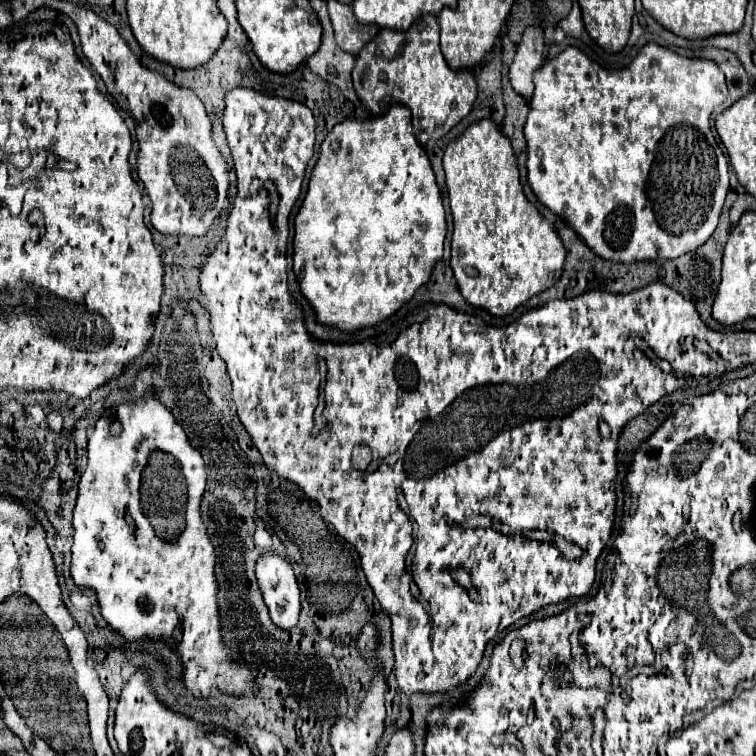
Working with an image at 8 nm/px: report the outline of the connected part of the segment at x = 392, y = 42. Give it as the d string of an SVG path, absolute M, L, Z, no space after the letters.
M421 16L407 32L381 30L373 42L357 54L353 84L359 100L375 114L385 114L389 104L403 102L413 112L413 132L421 144L439 140L459 124L473 108L477 84L471 70L453 70L439 46L437 16Z

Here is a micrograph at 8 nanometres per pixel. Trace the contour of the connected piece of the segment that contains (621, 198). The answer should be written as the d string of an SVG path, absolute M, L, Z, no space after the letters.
M647 44L639 50L633 62L623 70L607 70L589 60L581 50L567 48L559 56L547 60L533 74L535 92L529 100L529 116L525 122L525 138L527 138L527 154L529 154L529 184L535 196L557 216L565 218L575 232L583 238L583 242L601 258L613 262L639 262L639 260L655 260L655 258L677 258L685 252L693 252L703 246L717 228L717 220L729 190L729 162L721 152L719 144L709 126L711 112L725 102L727 86L725 76L713 60L703 58L685 58L663 46Z

